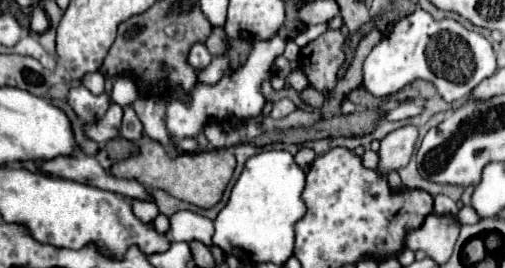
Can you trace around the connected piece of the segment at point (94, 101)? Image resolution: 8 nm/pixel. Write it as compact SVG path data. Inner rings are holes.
M83 84L79 86L73 86L69 90L69 96L67 96L67 104L73 108L73 112L77 114L77 118L85 124L89 122L95 122L99 120L101 116L105 116L109 104L111 104L111 98L107 94L101 94L101 96L95 96L91 94Z

